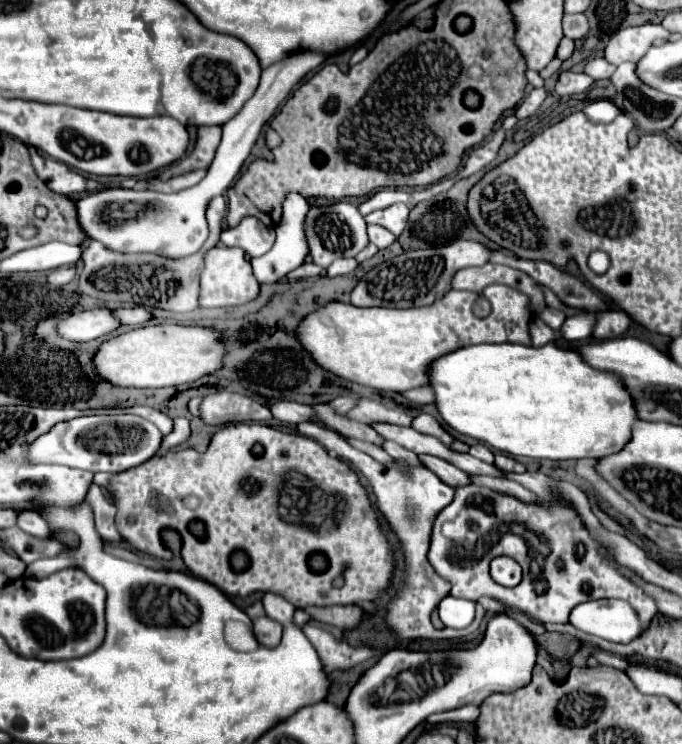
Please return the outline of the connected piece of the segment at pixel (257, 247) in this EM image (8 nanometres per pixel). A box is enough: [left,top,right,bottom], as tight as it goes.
[220,217,274,257]

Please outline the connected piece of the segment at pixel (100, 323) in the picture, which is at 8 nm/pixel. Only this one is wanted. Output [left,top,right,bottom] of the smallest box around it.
[58,307,120,341]

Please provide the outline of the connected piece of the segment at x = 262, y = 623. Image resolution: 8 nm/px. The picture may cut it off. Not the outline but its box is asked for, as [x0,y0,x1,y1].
[252,615,282,647]

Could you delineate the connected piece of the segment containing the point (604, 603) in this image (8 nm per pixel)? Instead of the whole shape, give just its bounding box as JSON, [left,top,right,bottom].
[570,599,646,643]

